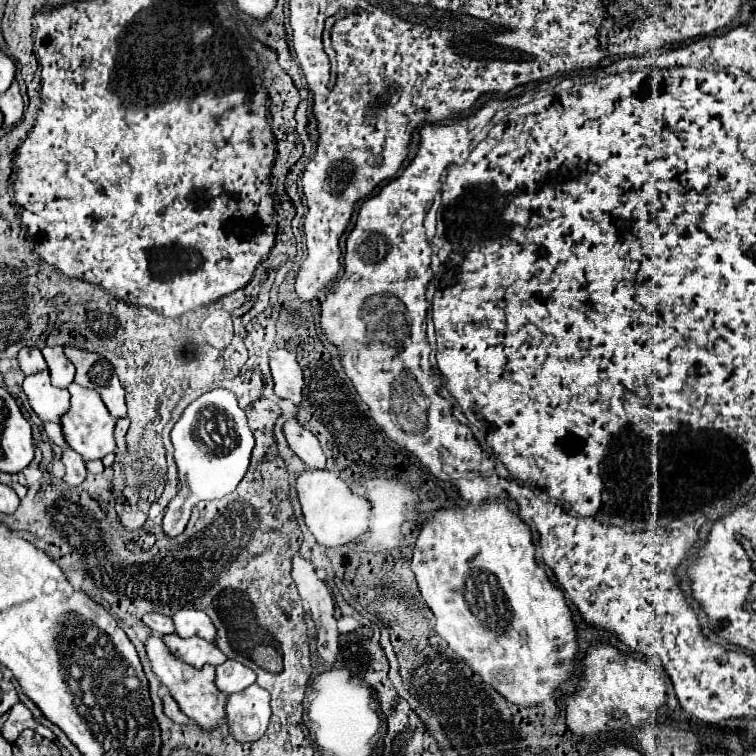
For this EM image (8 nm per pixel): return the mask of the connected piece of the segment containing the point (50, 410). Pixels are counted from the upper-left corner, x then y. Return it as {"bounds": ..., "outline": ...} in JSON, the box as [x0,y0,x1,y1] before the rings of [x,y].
{"bounds":[22,370,70,424],"outline":[[[48,370],[26,376],[22,388],[28,396],[28,402],[30,402],[32,410],[38,414],[38,418],[42,422],[60,424],[62,414],[68,412],[70,394],[68,394],[68,390],[60,390],[60,388],[52,386]]]}

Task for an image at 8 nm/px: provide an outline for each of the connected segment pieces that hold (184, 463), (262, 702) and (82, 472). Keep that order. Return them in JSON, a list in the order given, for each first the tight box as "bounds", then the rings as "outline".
[{"bounds":[170,388,254,518],"outline":[[[216,388],[196,398],[182,412],[180,420],[172,428],[172,444],[180,490],[172,498],[170,508],[176,516],[188,518],[196,502],[224,498],[240,484],[250,466],[254,436],[246,424],[244,410],[240,410],[236,402],[236,396],[230,390]]]},{"bounds":[226,684,270,742],"outline":[[[258,684],[248,686],[246,690],[228,696],[226,702],[226,722],[230,734],[238,742],[258,740],[270,720],[270,694]]]},{"bounds":[62,450,86,486],"outline":[[[64,450],[62,462],[64,462],[64,466],[66,466],[64,482],[66,482],[68,486],[78,486],[78,484],[82,484],[84,478],[86,478],[86,466],[84,466],[84,460],[80,458],[80,454],[76,454],[74,450]]]}]

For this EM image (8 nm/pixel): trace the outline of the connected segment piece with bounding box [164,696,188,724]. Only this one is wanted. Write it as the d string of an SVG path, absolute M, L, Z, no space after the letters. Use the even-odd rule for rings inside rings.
M166 696L164 698L164 714L174 720L176 724L188 724L188 716L184 716L180 710L178 710L178 704L172 696Z

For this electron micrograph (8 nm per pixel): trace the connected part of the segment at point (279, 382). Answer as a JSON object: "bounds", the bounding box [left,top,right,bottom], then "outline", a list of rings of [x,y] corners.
{"bounds":[268,350,304,406],"outline":[[[272,350],[268,356],[270,356],[270,370],[276,396],[288,398],[298,406],[302,400],[304,378],[296,356],[288,350]]]}

